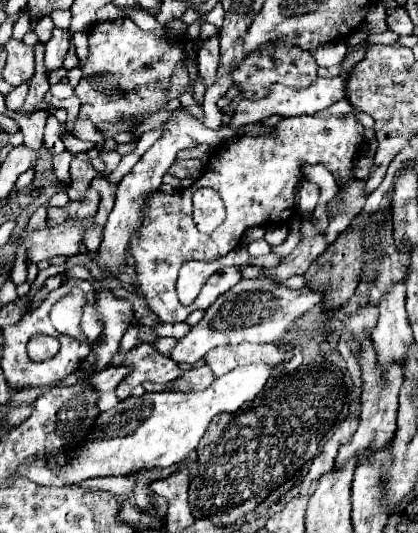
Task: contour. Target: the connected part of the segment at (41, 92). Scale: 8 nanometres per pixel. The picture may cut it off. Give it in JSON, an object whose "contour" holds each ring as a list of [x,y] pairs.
{"contour":[[[37,43],[35,45],[35,75],[29,83],[25,105],[21,107],[23,115],[34,112],[34,108],[44,100],[45,94],[49,91],[49,83],[47,83],[47,77],[45,77],[45,67],[43,67],[43,51],[45,51],[43,43]]]}

